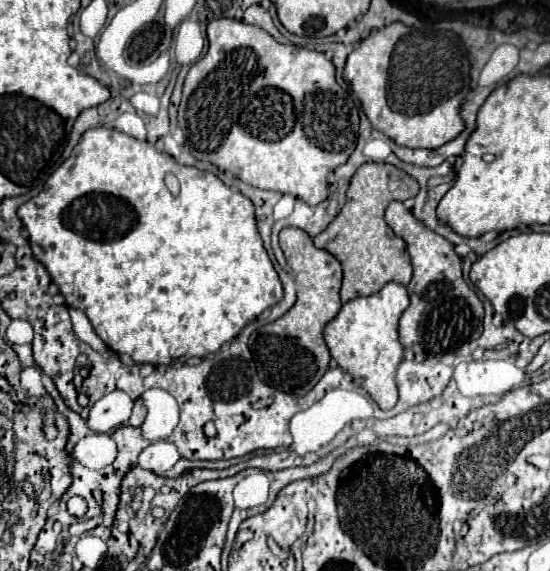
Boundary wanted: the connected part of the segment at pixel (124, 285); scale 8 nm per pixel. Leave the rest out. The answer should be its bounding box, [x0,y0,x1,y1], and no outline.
[18,128,282,364]

